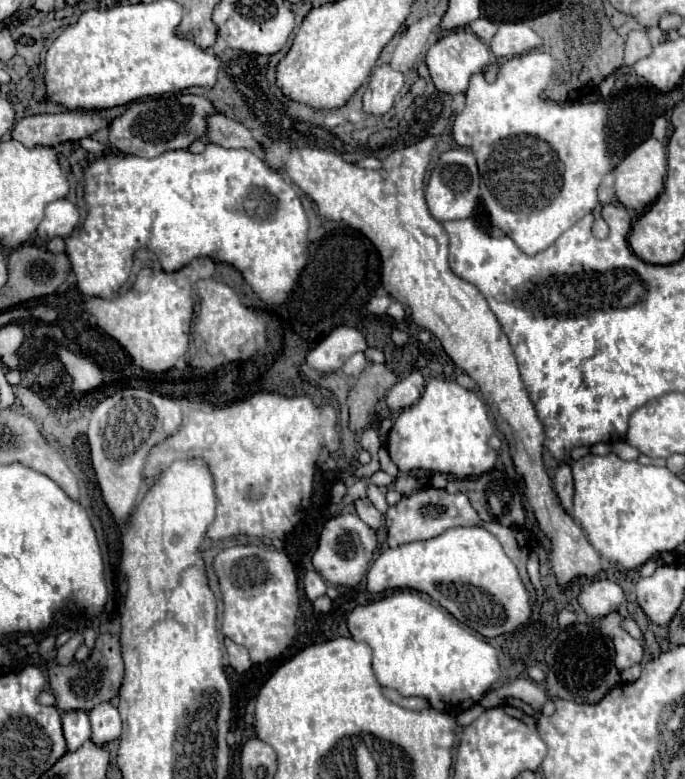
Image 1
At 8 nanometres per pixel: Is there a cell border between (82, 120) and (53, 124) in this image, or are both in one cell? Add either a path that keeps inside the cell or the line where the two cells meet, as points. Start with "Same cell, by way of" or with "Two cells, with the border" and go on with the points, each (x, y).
Same cell, by way of (67, 120)

